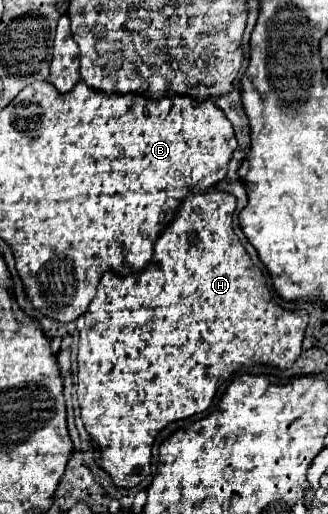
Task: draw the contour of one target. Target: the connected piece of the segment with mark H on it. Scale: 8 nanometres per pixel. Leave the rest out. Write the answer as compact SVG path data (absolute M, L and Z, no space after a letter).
M211 188L211 190L199 192L199 194L191 192L179 204L179 210L177 210L173 222L169 222L167 228L159 234L151 262L143 270L139 270L137 274L127 274L127 276L119 276L119 274L107 270L97 286L97 296L91 300L91 304L85 312L85 328L81 330L81 342L79 342L77 400L81 406L83 424L85 424L87 432L91 434L93 446L97 450L97 464L113 478L115 486L135 488L145 476L149 476L149 472L151 472L151 446L153 446L157 432L175 420L183 420L187 416L207 410L223 380L231 378L241 368L249 368L253 364L269 364L269 366L277 366L277 368L289 368L301 354L301 342L303 342L303 334L305 334L305 326L307 326L307 312L305 310L285 310L275 302L261 270L251 262L241 240L233 232L233 212L235 212L235 196L231 196L225 190Z

